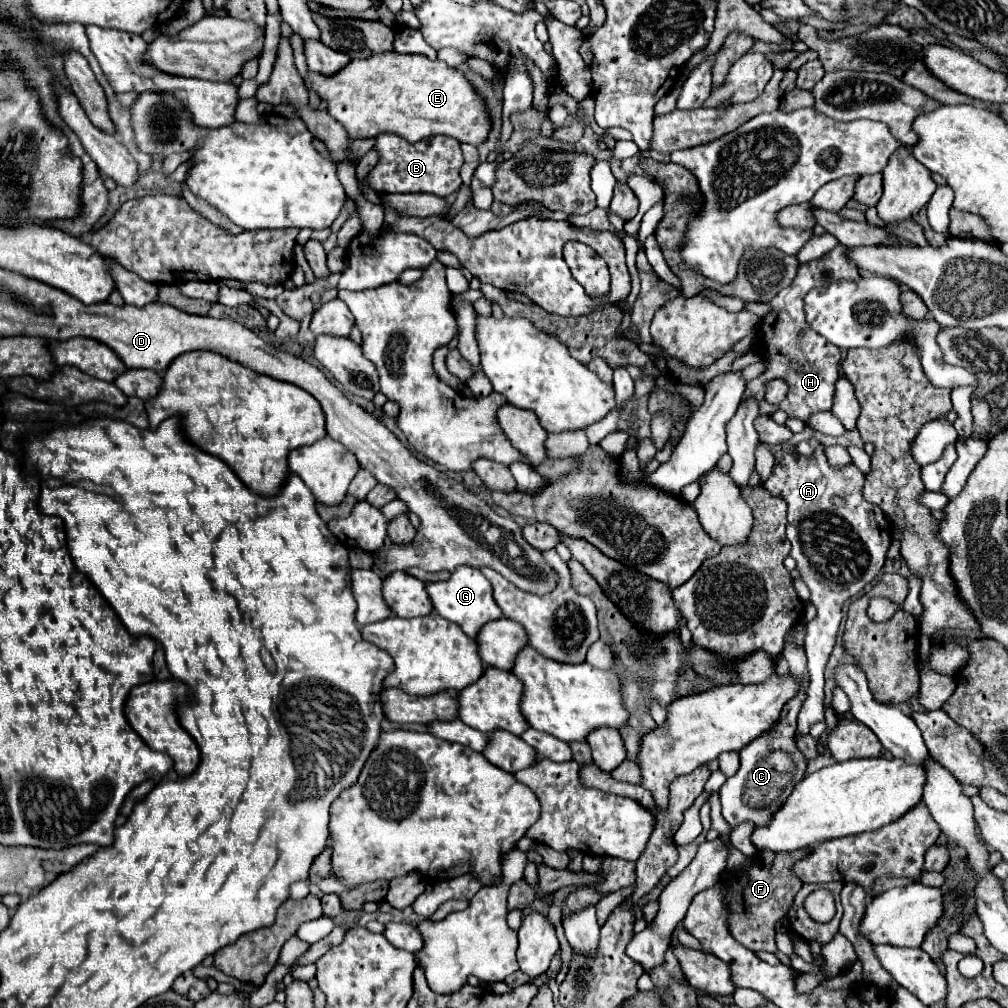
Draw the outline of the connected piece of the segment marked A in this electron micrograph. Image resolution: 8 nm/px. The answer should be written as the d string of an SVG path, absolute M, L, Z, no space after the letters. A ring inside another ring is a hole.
M818 446L812 456L786 452L780 464L774 466L770 478L764 482L764 488L772 496L780 496L788 504L786 534L792 542L790 556L796 560L796 570L810 588L810 604L816 608L816 616L806 624L804 648L808 656L810 688L808 700L804 702L798 714L798 728L794 740L806 736L812 724L824 722L824 668L834 648L834 640L842 620L842 604L844 600L864 590L864 586L878 576L886 560L886 550L890 546L892 524L886 520L880 506L868 504L862 498L862 479L862 472L853 462L844 468L832 468L826 460L824 446ZM834 494L846 498L844 508L832 504Z

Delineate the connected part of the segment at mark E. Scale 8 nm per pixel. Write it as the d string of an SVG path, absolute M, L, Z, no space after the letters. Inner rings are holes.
M396 52L374 54L366 60L352 60L342 68L342 72L336 72L332 76L320 76L308 70L304 84L308 90L314 90L320 96L330 116L336 118L346 128L352 140L374 138L378 134L390 132L402 136L408 142L418 142L434 134L444 134L456 138L458 142L468 142L472 146L478 146L482 140L486 140L490 130L482 98L476 96L476 92L466 82L466 78L454 68L448 68L444 62L428 60L426 56L420 54L396 54Z

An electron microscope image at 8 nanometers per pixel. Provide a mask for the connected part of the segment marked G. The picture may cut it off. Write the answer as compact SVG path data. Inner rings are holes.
M460 566L448 580L426 582L426 592L434 604L434 612L450 622L456 622L470 638L474 638L486 622L502 618L502 612L492 598L492 586L478 568Z

